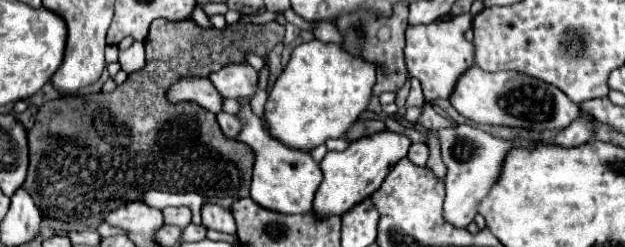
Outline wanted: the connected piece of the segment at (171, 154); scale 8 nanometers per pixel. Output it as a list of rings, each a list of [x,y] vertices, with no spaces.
[[[156,19],[146,39],[144,69],[130,73],[114,93],[58,97],[44,103],[38,109],[34,127],[28,131],[30,167],[24,181],[24,189],[30,191],[36,207],[46,217],[56,221],[96,229],[110,211],[120,207],[120,203],[136,201],[152,189],[172,193],[196,191],[206,197],[248,197],[252,167],[256,161],[252,147],[224,137],[216,115],[200,105],[190,101],[170,103],[168,89],[182,77],[208,77],[212,71],[218,71],[230,63],[246,63],[248,53],[266,57],[274,45],[284,39],[284,27],[276,21],[270,21],[266,23],[266,35],[262,31],[264,27],[254,23],[228,25],[226,31],[206,31],[194,21],[172,23],[166,19]]]

